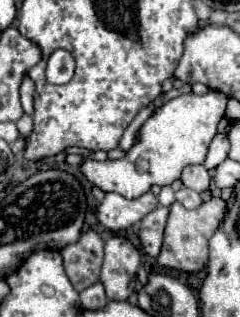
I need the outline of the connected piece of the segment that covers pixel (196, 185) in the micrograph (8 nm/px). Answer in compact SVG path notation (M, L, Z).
M189 165L181 173L181 181L183 181L183 185L187 189L193 189L197 193L203 193L203 191L209 189L211 175L209 175L209 171L203 165Z

